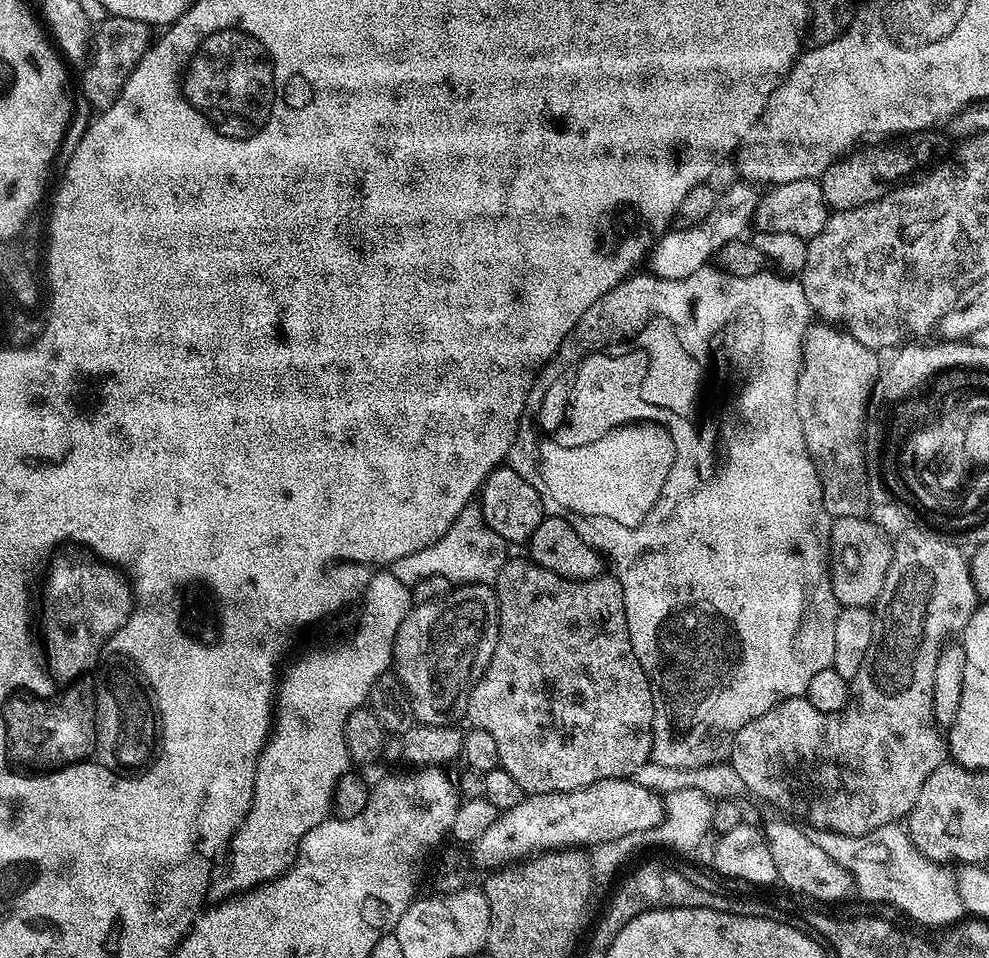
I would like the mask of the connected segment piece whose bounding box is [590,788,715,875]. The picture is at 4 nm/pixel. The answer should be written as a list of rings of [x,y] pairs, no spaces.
[[[687,788],[667,793],[663,797],[663,817],[659,824],[648,830],[636,831],[624,838],[615,839],[614,842],[597,845],[591,853],[590,861],[593,869],[600,875],[610,874],[618,869],[626,858],[642,846],[666,846],[678,852],[690,852],[696,849],[711,831],[713,810],[715,803],[704,791]]]

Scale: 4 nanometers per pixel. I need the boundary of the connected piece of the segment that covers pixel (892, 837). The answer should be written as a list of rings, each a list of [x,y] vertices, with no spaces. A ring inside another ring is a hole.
[[[903,823],[878,826],[878,830],[870,830],[870,834],[861,836],[843,836],[837,832],[813,829],[808,832],[808,837],[814,846],[818,846],[827,857],[848,872],[855,891],[860,891],[861,901],[898,906],[900,913],[908,920],[913,920],[915,916],[920,916],[917,921],[920,924],[923,920],[932,920],[929,928],[933,930],[944,928],[940,920],[944,920],[948,926],[957,923],[952,919],[955,916],[960,920],[956,912],[965,915],[953,873],[948,873],[943,863],[927,860],[913,846]]]

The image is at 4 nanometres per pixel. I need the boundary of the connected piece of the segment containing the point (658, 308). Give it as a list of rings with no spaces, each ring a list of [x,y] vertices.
[[[709,266],[690,274],[690,278],[678,278],[677,280],[663,280],[651,274],[633,274],[627,280],[623,280],[614,290],[602,294],[590,310],[582,314],[582,318],[574,326],[574,330],[562,342],[555,356],[539,369],[538,375],[532,381],[532,389],[526,398],[524,412],[520,416],[520,425],[516,431],[516,441],[512,443],[512,449],[508,451],[507,463],[522,478],[526,478],[538,490],[538,494],[544,503],[545,513],[549,516],[566,518],[574,530],[588,544],[593,544],[612,564],[616,567],[614,577],[621,584],[622,598],[625,604],[626,626],[630,630],[630,642],[634,646],[634,654],[645,671],[646,678],[652,687],[654,698],[654,722],[652,723],[652,754],[651,763],[658,766],[672,766],[674,768],[702,768],[711,764],[723,764],[731,757],[732,739],[746,726],[746,722],[754,722],[766,710],[774,707],[778,701],[789,698],[800,698],[805,695],[810,686],[814,674],[826,670],[834,662],[834,622],[838,618],[841,607],[836,603],[832,593],[832,583],[828,577],[828,562],[830,559],[830,530],[832,529],[833,517],[829,516],[822,502],[822,486],[820,475],[806,450],[806,438],[802,438],[802,422],[798,422],[798,374],[802,362],[802,350],[804,339],[810,325],[814,320],[814,313],[810,302],[806,302],[806,294],[802,290],[799,279],[783,278],[775,271],[765,270],[754,274],[750,278],[732,276],[729,272],[720,271],[719,267]]]

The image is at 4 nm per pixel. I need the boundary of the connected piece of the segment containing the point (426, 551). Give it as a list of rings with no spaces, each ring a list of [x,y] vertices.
[[[479,503],[467,504],[454,518],[450,530],[438,538],[430,546],[418,550],[414,554],[406,554],[390,565],[390,570],[398,582],[409,586],[417,584],[422,578],[430,578],[430,574],[438,574],[438,578],[446,578],[452,585],[491,584],[495,585],[502,566],[510,559],[509,545],[486,522]]]

